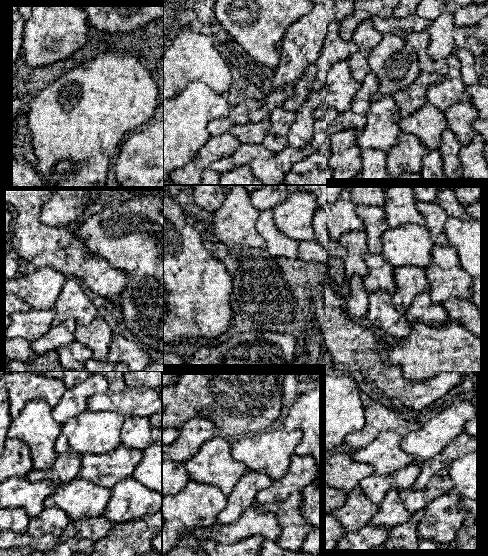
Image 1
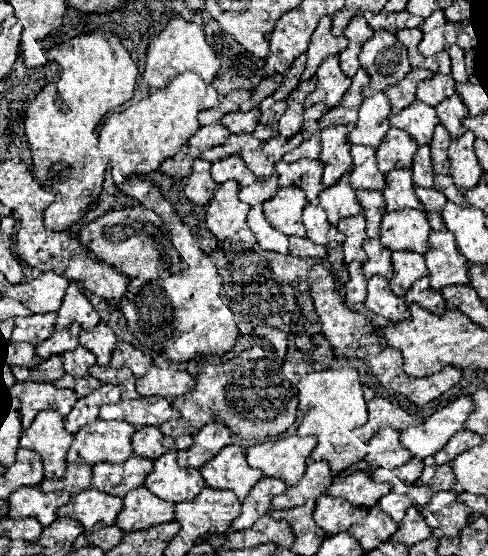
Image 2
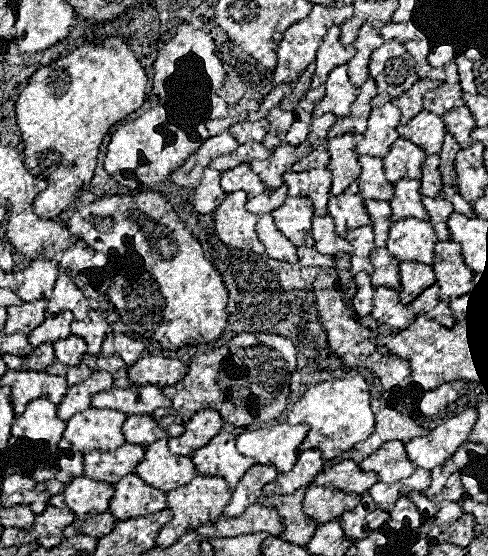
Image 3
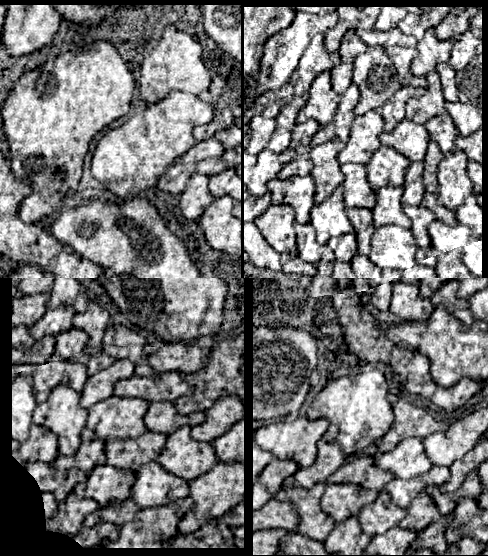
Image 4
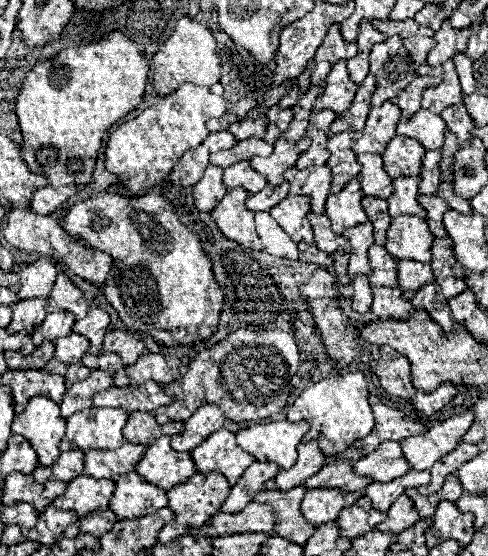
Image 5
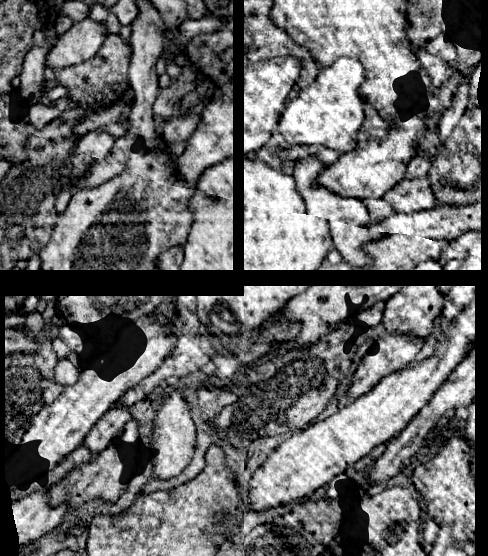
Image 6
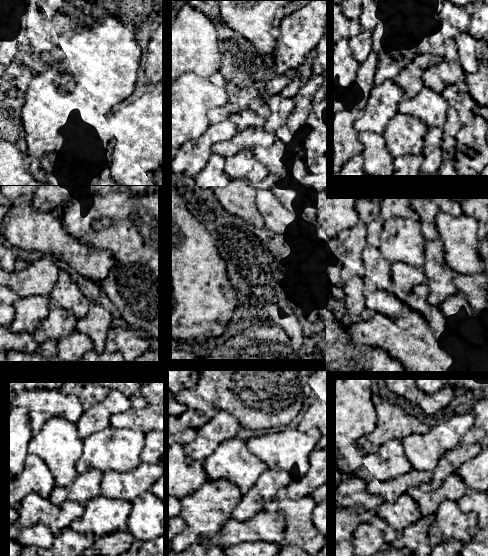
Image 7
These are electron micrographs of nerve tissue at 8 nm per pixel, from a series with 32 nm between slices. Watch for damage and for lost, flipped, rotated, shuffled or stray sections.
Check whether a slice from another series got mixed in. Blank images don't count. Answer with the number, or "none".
6

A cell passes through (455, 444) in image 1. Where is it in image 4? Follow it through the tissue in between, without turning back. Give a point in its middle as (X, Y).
(485, 448)

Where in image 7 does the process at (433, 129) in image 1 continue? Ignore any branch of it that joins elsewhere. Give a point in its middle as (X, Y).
(428, 107)

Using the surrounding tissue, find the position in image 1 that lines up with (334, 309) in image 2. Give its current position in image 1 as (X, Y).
(334, 323)

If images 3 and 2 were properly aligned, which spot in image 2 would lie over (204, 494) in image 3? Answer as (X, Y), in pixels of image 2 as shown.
(213, 505)

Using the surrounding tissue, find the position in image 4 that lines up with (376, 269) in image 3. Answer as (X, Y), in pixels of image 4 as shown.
(359, 277)

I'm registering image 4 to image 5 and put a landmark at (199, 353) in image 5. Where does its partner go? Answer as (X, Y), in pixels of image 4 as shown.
(221, 342)

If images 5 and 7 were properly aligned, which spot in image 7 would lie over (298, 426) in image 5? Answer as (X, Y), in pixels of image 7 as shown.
(310, 436)

